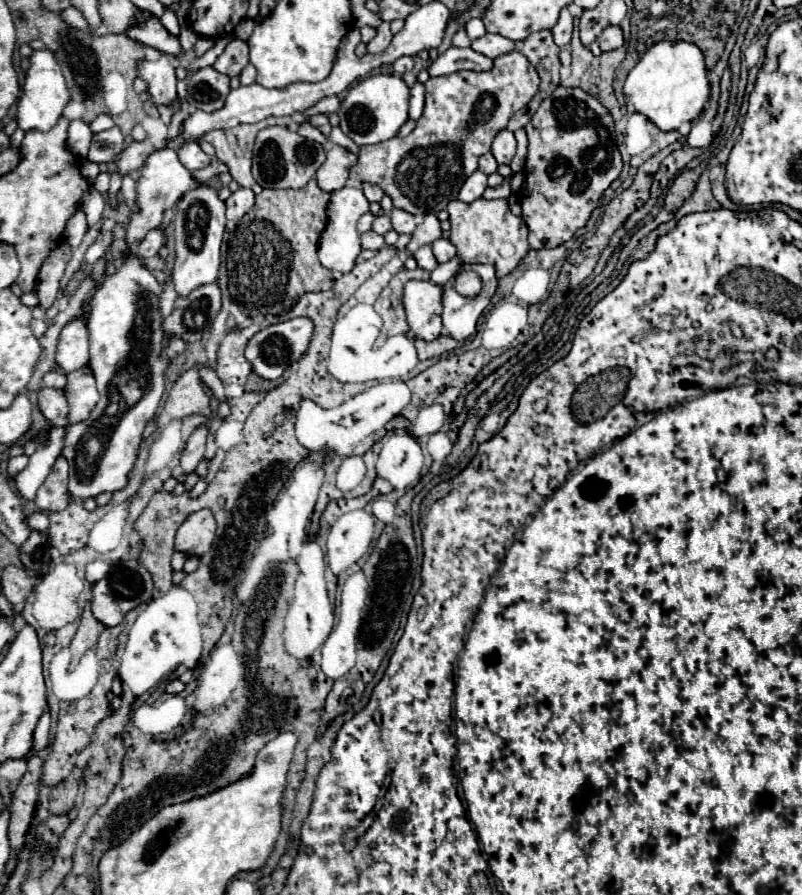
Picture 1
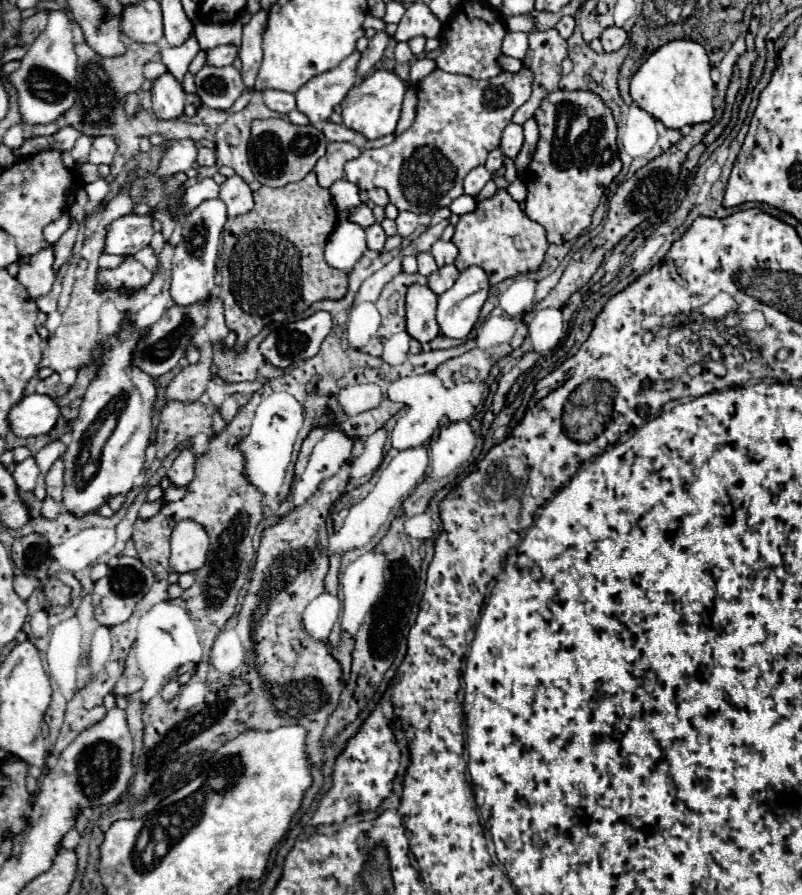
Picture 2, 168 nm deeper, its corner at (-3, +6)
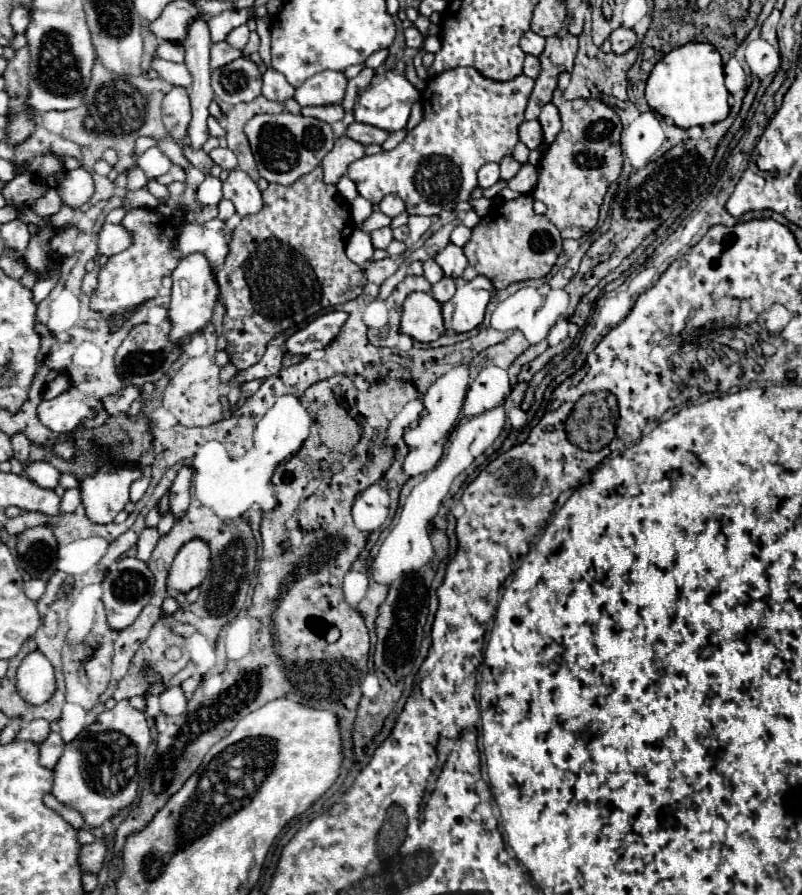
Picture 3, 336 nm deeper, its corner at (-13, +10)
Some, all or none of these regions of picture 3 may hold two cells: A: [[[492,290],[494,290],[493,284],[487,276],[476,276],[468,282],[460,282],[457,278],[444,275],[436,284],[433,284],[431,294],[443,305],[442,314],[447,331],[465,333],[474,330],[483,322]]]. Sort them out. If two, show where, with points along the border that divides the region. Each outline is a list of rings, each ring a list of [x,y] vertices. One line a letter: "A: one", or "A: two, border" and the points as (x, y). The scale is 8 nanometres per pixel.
A: two, border (459, 281), (453, 294), (442, 304)

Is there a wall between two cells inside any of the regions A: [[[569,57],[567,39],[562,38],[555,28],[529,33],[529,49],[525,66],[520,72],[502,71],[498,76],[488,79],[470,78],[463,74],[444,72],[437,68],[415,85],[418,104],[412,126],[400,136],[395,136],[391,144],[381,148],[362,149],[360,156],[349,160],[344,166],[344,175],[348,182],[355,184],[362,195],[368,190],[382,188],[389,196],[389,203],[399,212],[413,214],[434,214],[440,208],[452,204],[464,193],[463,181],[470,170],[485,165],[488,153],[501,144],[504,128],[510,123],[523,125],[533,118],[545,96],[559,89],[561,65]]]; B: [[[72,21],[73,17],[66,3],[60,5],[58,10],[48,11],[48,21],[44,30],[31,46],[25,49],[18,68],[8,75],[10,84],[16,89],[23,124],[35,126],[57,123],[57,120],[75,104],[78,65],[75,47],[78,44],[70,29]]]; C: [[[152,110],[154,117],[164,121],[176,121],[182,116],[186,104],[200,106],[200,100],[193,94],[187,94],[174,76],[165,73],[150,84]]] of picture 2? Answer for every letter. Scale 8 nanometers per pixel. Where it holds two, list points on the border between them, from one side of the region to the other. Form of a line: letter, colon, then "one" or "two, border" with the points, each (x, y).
A: two, border (526, 64), (532, 75), (531, 90), (527, 99), (512, 114), (512, 122)
B: one
C: one

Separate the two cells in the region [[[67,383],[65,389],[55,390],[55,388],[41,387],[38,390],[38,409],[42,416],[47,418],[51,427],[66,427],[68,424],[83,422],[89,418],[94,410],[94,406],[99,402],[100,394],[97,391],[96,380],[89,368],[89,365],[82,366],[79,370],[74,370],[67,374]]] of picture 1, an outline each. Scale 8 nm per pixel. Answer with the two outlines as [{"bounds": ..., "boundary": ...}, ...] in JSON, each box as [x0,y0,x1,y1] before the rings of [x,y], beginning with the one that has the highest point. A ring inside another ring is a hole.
[{"bounds":[65,365,100,424],"boundary":[[[89,365],[82,366],[67,374],[65,396],[69,404],[68,424],[83,422],[89,418],[94,406],[99,402],[100,394],[97,391],[96,380]]]},{"bounds":[38,387,69,427],"boundary":[[[41,387],[38,390],[38,409],[47,418],[51,427],[66,427],[68,425],[69,404],[62,389]]]}]

